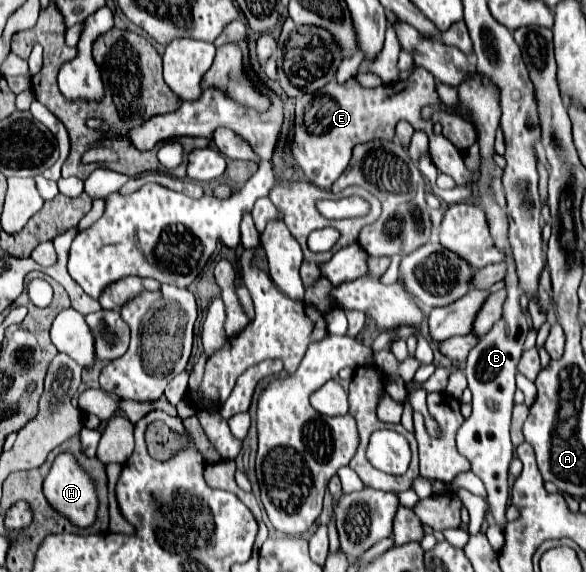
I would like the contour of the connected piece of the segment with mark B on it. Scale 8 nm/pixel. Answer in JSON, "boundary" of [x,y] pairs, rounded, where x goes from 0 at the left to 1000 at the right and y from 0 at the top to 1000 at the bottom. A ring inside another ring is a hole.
{"boundary":[[[865,446],[865,530],[858,540],[858,558],[845,565],[845,572],[817,593],[817,600],[804,610],[794,656],[800,666],[800,680],[807,687],[807,722],[780,753],[780,785],[804,809],[804,823],[824,841],[834,865],[834,897],[841,911],[862,925],[862,890],[869,883],[869,813],[875,799],[875,778],[869,767],[872,743],[872,715],[875,715],[875,687],[879,687],[879,652],[882,635],[889,628],[892,596],[906,575],[906,554],[886,533],[886,495],[875,463],[875,449]]]}

